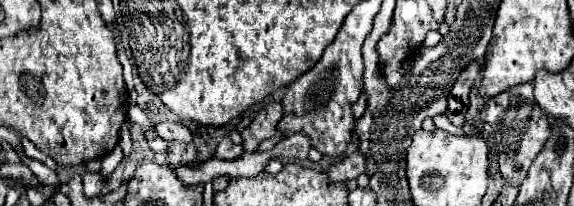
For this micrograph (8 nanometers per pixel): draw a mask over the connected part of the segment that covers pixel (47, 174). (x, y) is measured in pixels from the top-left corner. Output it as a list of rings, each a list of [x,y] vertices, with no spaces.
[[[20,153],[20,159],[22,159],[22,163],[36,175],[36,179],[40,181],[40,183],[44,183],[44,185],[56,185],[56,187],[60,187],[60,181],[56,179],[56,173],[54,173],[54,169],[50,169],[50,167],[46,167],[42,161],[38,161],[38,159],[30,159],[28,155],[24,155],[24,153]]]

